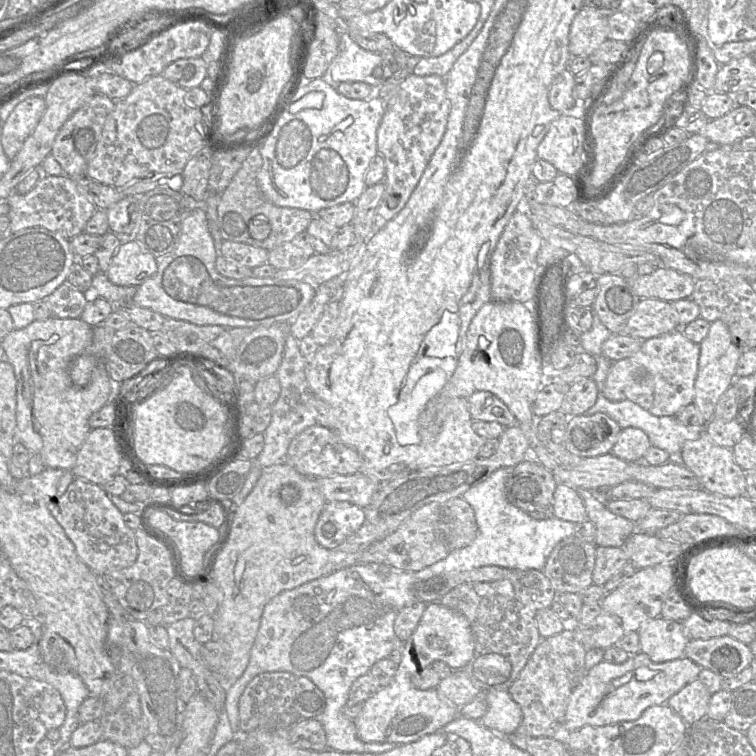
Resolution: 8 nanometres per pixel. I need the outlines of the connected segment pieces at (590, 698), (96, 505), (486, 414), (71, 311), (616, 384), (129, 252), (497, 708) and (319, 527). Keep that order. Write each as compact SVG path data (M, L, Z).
M639 652L624 663L601 661L588 670L572 691L565 711L564 724L573 731L585 725L607 726L634 721L651 706L666 704L684 686L698 679L702 668L691 659L682 658L654 663Z
M74 478L60 498L54 498L47 508L75 547L78 557L94 574L121 570L137 559L135 530L128 528L120 510L108 498L100 485Z
M477 391L467 398L472 420L498 422L504 427L516 424L516 419L507 406L489 391Z
M67 282L47 296L47 300L53 316L57 318L79 318L87 303L84 293Z
M681 329L646 339L632 356L612 363L604 381L603 395L613 402L630 400L655 416L675 416L680 409L693 403L699 356L699 344L686 338Z
M132 240L121 243L105 274L115 285L138 287L156 271L157 259Z
M490 690L485 693L488 710L479 720L494 732L510 735L517 731L522 721L522 710L507 690Z
M346 501L327 502L315 525L316 541L326 549L334 549L365 521L365 512L359 506Z

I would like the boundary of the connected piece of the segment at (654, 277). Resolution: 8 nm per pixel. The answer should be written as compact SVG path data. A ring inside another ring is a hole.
M656 267L651 274L626 279L639 297L668 302L689 298L695 285L690 275L666 267Z

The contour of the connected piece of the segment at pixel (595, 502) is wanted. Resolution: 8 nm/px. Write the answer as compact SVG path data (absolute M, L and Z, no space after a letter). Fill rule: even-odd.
M575 489L583 500L588 520L596 527L594 544L603 547L622 547L635 531L636 523L611 512L606 506L607 497L601 491Z

